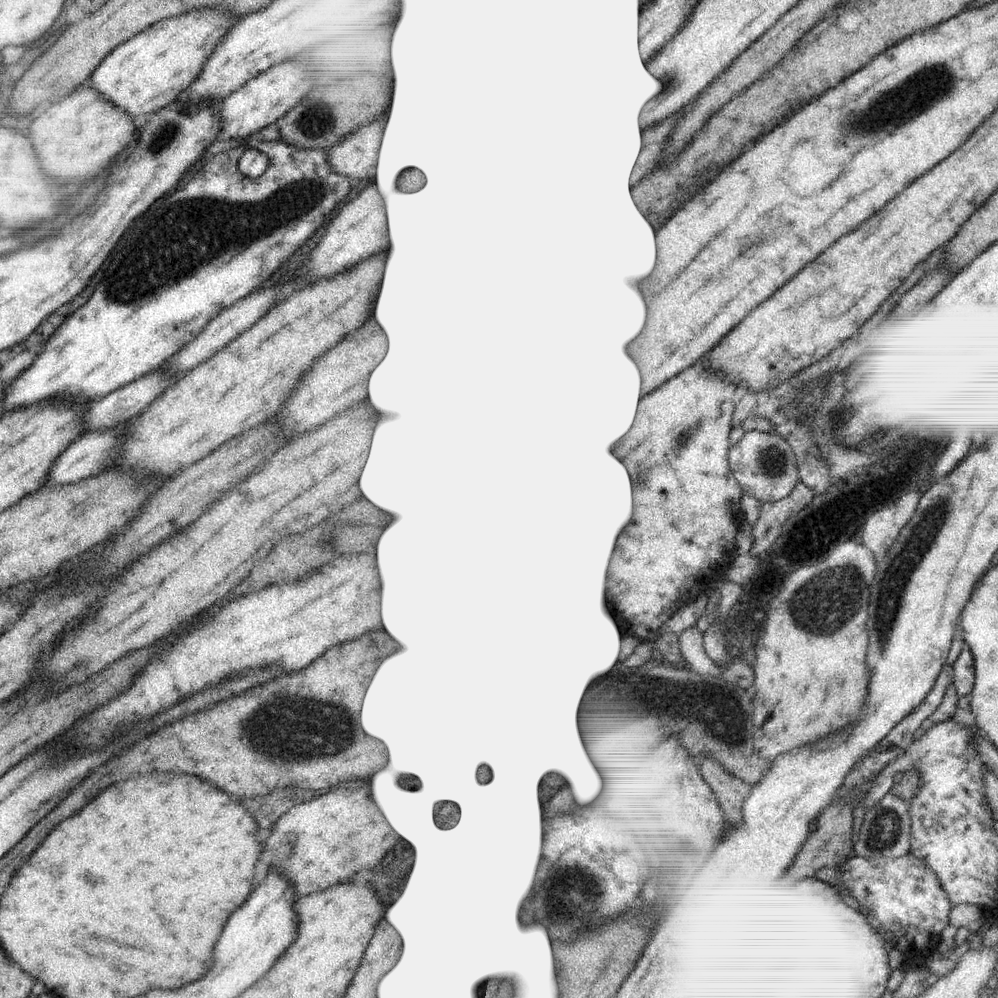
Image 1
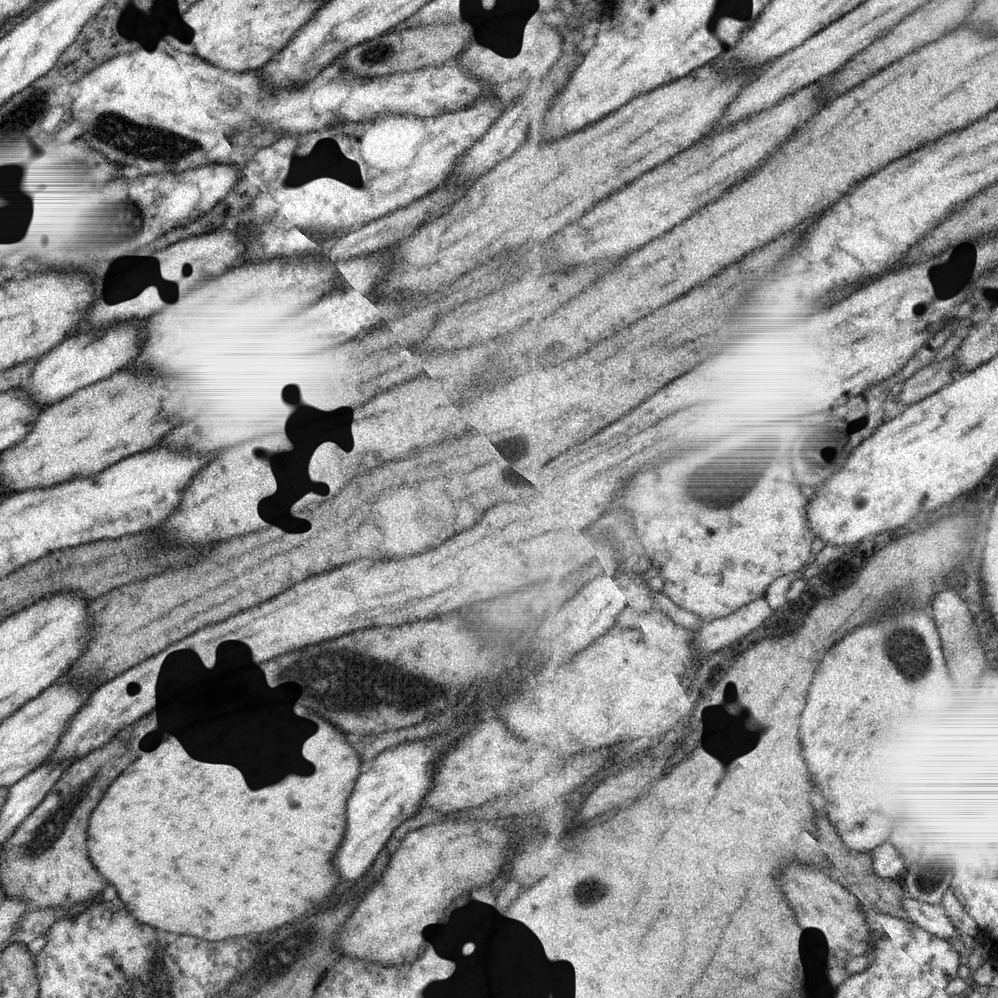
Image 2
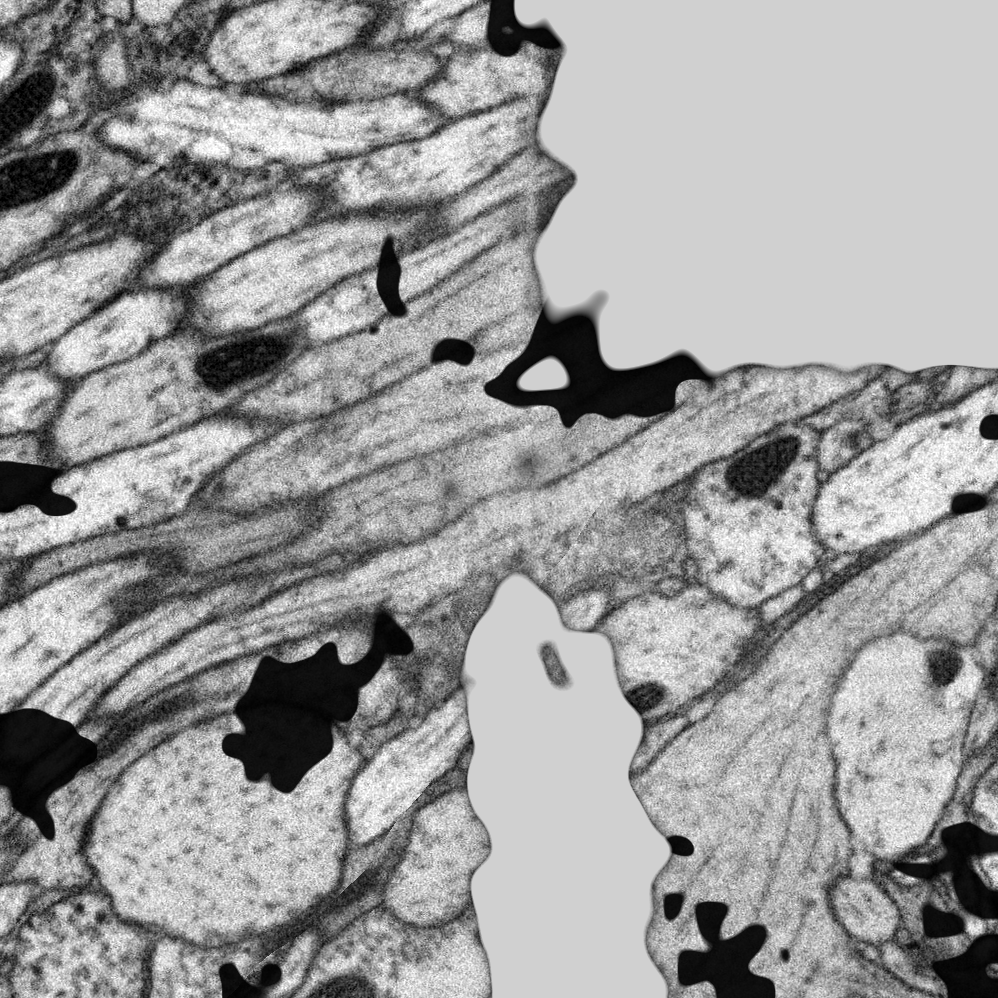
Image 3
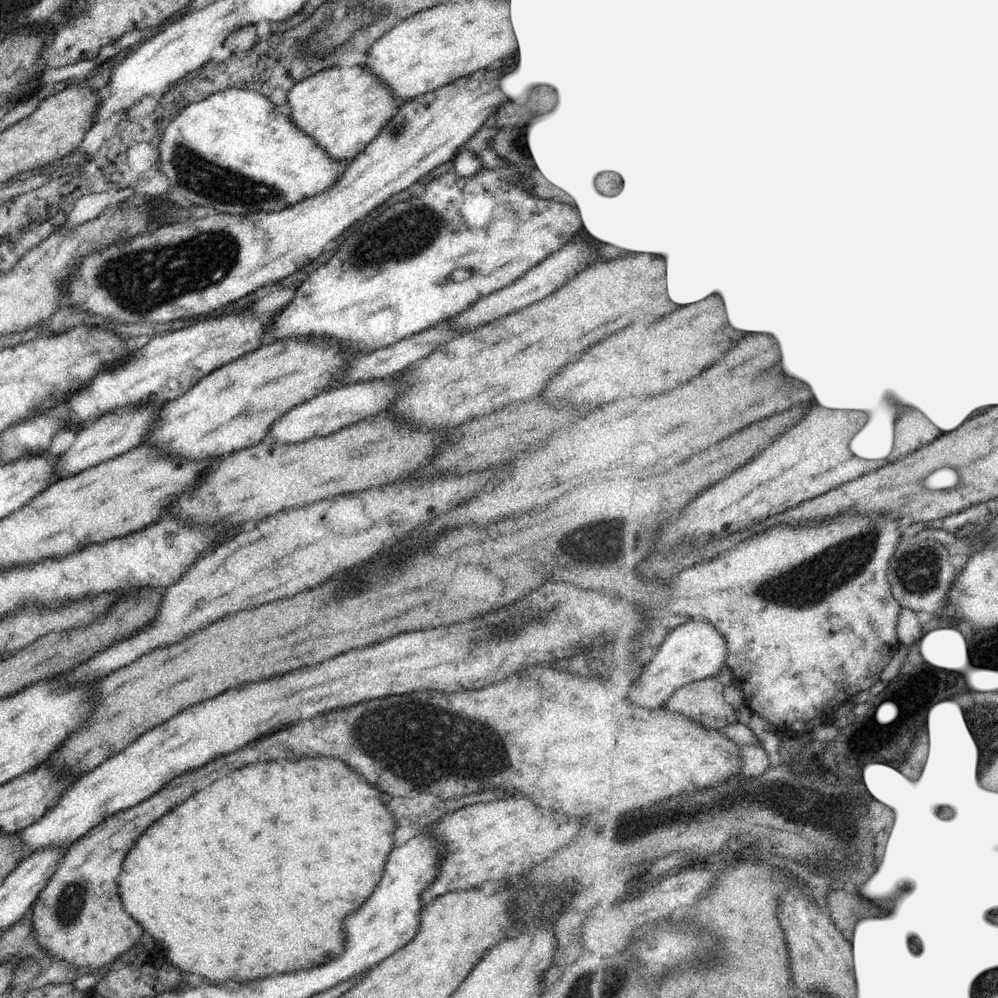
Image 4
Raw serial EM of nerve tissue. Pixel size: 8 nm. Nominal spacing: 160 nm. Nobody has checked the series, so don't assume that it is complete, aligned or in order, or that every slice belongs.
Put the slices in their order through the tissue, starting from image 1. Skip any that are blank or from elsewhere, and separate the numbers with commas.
1, 4, 2, 3

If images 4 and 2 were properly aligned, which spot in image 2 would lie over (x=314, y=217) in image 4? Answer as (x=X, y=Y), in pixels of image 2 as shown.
(x=217, y=168)

